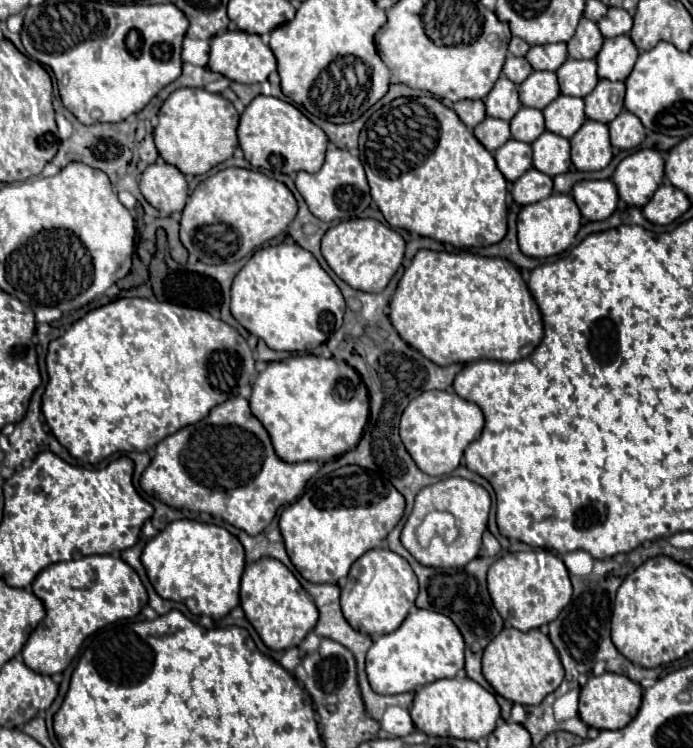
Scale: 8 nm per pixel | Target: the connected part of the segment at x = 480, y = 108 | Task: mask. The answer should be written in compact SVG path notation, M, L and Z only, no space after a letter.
M470 99L458 101L458 103L454 103L452 109L456 111L456 115L460 117L460 121L468 129L474 129L486 117L486 109L484 109L484 103L480 99L478 101L470 101Z

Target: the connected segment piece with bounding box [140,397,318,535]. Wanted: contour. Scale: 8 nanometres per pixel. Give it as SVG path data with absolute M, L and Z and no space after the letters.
M232 397L214 407L202 421L162 439L140 477L140 487L168 507L204 511L248 535L260 535L282 505L304 493L316 471L316 461L284 463L274 453L266 429L252 415L248 401Z

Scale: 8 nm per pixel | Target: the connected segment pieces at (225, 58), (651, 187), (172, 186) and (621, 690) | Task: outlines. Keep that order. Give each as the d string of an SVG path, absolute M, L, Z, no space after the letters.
M222 31L214 35L210 41L208 57L210 71L216 71L236 83L262 83L272 71L276 71L276 59L270 47L264 45L258 35L250 35L244 31Z
M640 149L630 153L616 167L612 181L618 197L634 207L642 207L660 187L664 179L664 157L656 149Z
M152 163L140 179L140 193L158 211L182 211L188 199L188 183L184 175L168 163Z
M604 673L604 675L590 675L588 683L580 689L580 703L578 703L578 717L594 729L622 729L626 727L638 713L642 703L642 687L630 681L626 675Z

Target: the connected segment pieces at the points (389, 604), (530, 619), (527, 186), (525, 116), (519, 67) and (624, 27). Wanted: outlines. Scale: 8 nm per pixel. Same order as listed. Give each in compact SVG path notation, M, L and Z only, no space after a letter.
M370 549L350 567L348 581L340 593L344 619L352 629L366 635L386 635L400 627L418 595L418 579L406 559L390 549Z
M537 548L508 553L494 561L488 569L488 593L496 611L508 625L520 631L530 631L560 615L560 611L570 603L572 583L562 559L547 549Z
M532 167L518 181L514 181L512 197L518 205L528 205L528 203L536 203L536 201L548 197L552 191L554 191L552 177L540 173L538 169Z
M522 107L512 117L510 131L512 131L512 139L524 141L524 143L532 143L534 139L538 139L546 131L542 111L532 109L532 107Z
M508 55L502 73L504 73L510 81L514 81L516 85L520 85L520 83L522 83L530 73L532 73L532 67L530 67L530 63L528 63L524 57Z
M610 7L608 13L604 15L604 19L598 21L598 27L600 27L600 33L602 33L604 37L626 35L626 33L630 33L630 29L632 29L632 17L630 17L630 13L624 11L624 9Z

